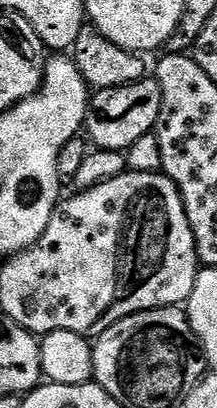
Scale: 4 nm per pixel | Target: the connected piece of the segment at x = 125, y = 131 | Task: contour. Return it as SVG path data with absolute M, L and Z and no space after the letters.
M153 76L140 78L135 84L99 90L90 97L83 130L96 149L124 152L131 148L131 144L135 144L135 140L154 133L160 107L161 89Z

